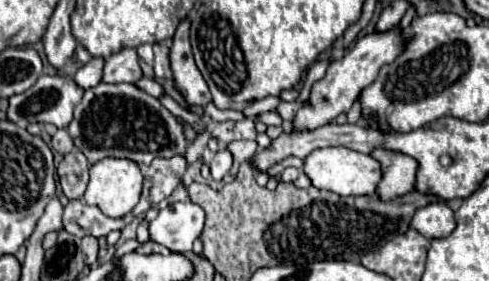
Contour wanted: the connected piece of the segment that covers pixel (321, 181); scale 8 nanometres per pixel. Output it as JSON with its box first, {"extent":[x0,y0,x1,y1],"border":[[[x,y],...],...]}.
{"extent":[303,147,381,195],"border":[[[325,147],[311,151],[303,161],[303,171],[317,189],[333,191],[337,195],[371,195],[381,179],[379,163],[365,153],[347,147]]]}

